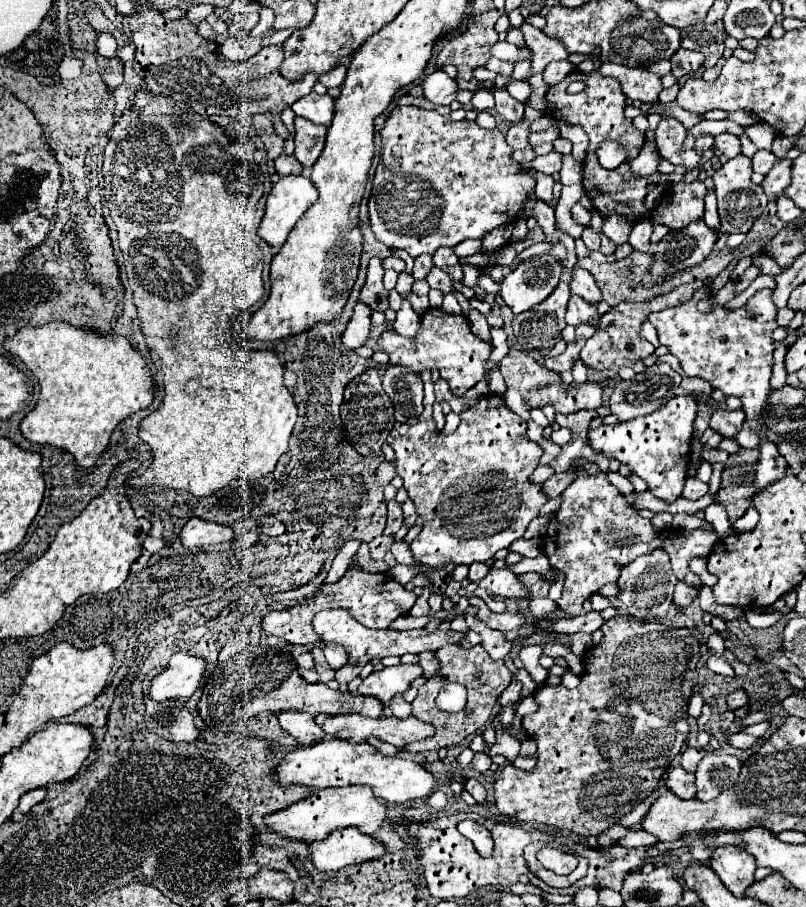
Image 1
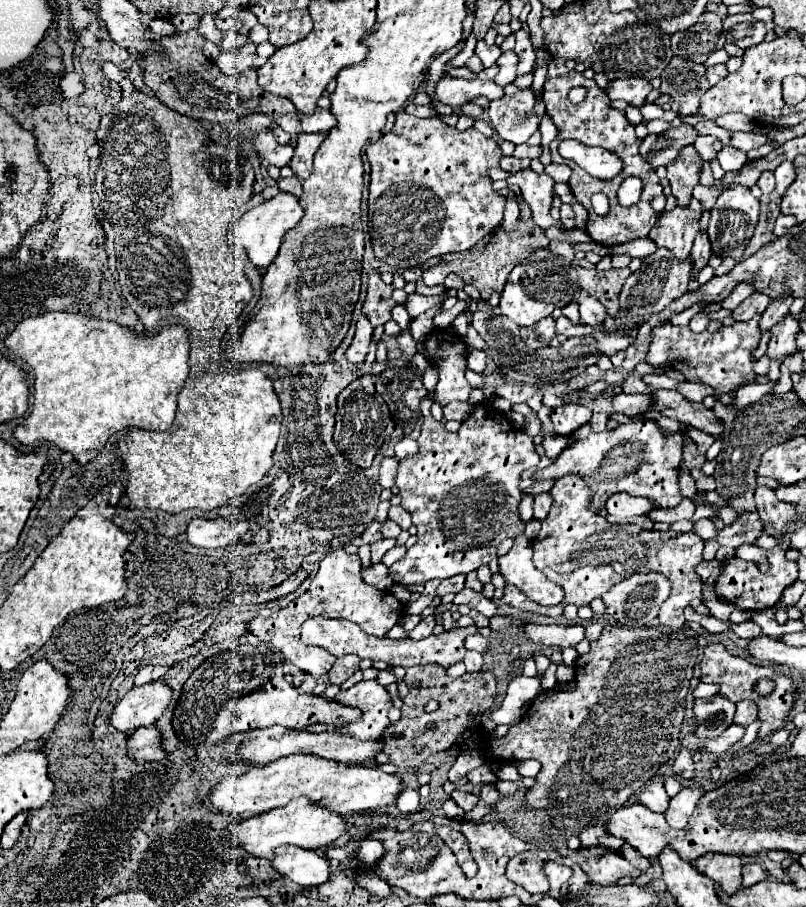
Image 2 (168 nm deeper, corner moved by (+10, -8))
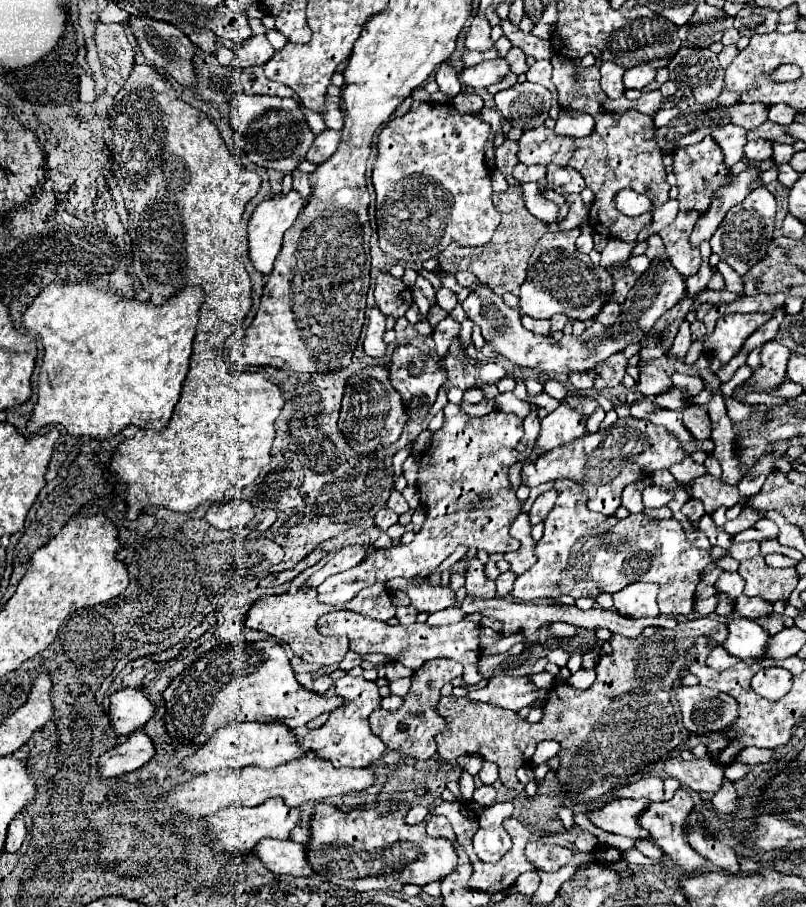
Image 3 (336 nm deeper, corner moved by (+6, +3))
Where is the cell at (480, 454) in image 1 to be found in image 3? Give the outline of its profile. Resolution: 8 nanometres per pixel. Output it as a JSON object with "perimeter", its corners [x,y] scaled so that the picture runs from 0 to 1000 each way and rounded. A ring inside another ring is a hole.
{"perimeter":[[[551,449],[551,471],[536,480],[536,491],[526,502],[519,521],[519,544],[529,561],[529,577],[521,588],[506,601],[489,601],[479,605],[464,605],[442,625],[407,636],[395,647],[400,665],[419,667],[442,658],[452,647],[467,641],[484,641],[489,636],[533,634],[546,621],[558,614],[568,601],[600,605],[603,610],[640,607],[643,599],[633,592],[630,581],[648,561],[640,550],[640,541],[633,537],[630,517],[640,510],[640,491],[650,477],[648,462],[638,455],[610,453],[600,460],[581,460],[571,449]]]}

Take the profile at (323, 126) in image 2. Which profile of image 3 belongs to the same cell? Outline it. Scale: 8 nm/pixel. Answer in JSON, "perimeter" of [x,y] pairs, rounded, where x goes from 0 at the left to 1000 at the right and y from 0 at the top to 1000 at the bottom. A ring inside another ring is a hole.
{"perimeter":[[[407,116],[407,122],[404,122],[400,129],[402,129],[407,142],[422,144],[422,142],[427,140],[427,125],[424,125],[424,120],[419,120],[419,118],[409,118],[409,116]]]}

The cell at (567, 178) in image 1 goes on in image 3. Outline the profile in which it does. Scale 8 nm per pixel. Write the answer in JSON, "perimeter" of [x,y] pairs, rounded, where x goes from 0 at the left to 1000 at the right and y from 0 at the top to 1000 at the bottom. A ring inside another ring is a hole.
{"perimeter":[[[675,138],[650,144],[643,160],[643,178],[658,182],[702,182],[712,169],[712,151],[697,151]]]}

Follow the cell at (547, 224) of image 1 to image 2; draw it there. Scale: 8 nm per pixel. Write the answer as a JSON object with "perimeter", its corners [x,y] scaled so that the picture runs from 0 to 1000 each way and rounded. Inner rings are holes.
{"perimeter":[[[653,185],[653,187],[645,187],[640,192],[633,192],[630,203],[638,203],[638,205],[645,207],[645,216],[660,229],[663,245],[672,254],[682,251],[682,249],[699,250],[696,245],[687,243],[680,236],[682,223],[685,223],[685,205],[687,205],[687,198],[677,190],[667,192],[660,185]]]}

